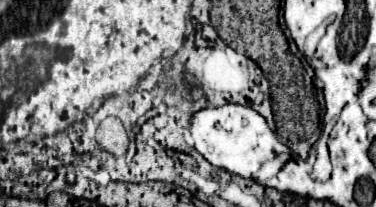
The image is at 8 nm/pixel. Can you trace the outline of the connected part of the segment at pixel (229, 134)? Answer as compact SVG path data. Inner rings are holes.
M226 104L220 108L204 108L192 116L190 134L196 150L216 168L224 168L242 178L258 180L260 168L280 154L287 154L288 148L274 138L266 120L252 108L240 104Z

